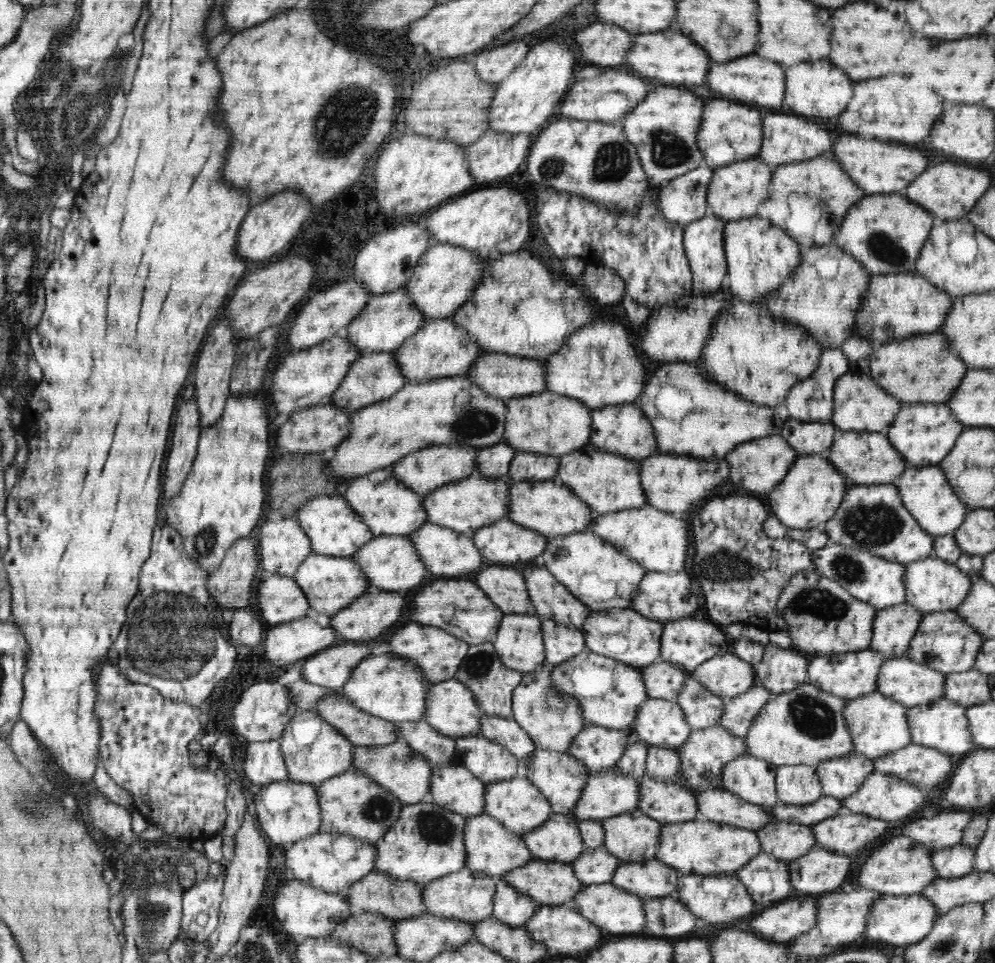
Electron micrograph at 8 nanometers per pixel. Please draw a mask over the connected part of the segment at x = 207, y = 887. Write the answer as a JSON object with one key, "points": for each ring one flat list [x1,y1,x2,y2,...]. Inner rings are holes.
{"points":[[220,874,216,878,207,875,204,880,190,887,183,894,183,916,181,919,181,930,184,936,192,942,204,942,215,931,220,918,220,903,222,902,222,891,224,875]]}

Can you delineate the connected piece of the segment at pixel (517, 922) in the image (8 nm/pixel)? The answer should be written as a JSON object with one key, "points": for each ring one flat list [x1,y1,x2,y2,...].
{"points":[[496,878,493,894,493,917,510,927,524,927,538,910,538,902,518,892,513,886]]}

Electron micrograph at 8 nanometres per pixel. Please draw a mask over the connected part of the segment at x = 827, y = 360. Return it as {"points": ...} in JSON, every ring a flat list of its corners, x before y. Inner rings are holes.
{"points":[[824,349,820,358,820,366,806,380,798,381,787,394,785,400,790,418,801,423,830,422,833,411,833,392,838,377,848,374,851,362,841,349]]}

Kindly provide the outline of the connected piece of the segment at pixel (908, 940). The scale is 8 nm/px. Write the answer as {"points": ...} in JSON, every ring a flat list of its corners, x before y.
{"points":[[921,893,910,896,882,895,872,903,870,916,868,916,868,928,866,928,862,939,907,947,926,938,926,935,932,932,934,924,938,922,938,917,940,915,936,913,934,905]]}

